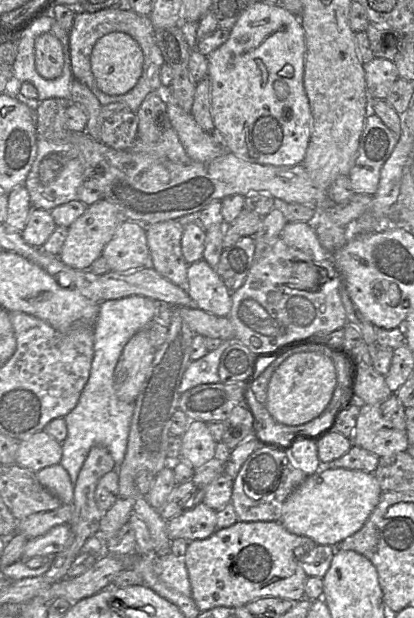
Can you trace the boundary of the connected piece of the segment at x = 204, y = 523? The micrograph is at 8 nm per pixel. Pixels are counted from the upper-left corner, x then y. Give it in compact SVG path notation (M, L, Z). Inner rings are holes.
M203 502L167 521L167 533L171 540L206 539L217 529L217 511Z

